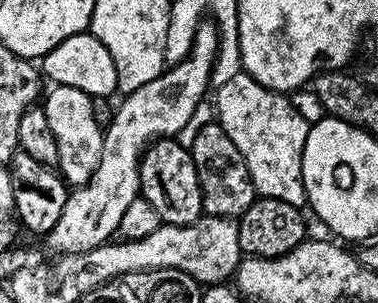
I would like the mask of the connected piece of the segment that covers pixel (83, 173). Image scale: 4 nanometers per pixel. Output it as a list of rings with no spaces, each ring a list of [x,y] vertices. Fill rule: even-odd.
[[[56,85],[49,89],[48,93],[46,90],[45,100],[41,107],[45,115],[49,115],[49,127],[57,139],[58,172],[68,186],[86,185],[101,159],[101,147],[103,146],[103,129],[93,119],[92,97],[76,87]]]

